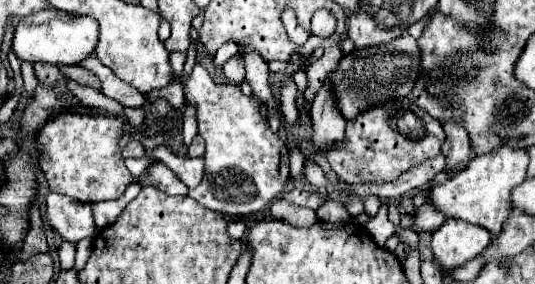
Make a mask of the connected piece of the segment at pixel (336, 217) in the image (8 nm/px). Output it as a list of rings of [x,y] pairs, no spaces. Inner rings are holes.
[[[323,203],[317,211],[317,217],[321,221],[331,221],[331,223],[349,223],[351,215],[341,203]]]

